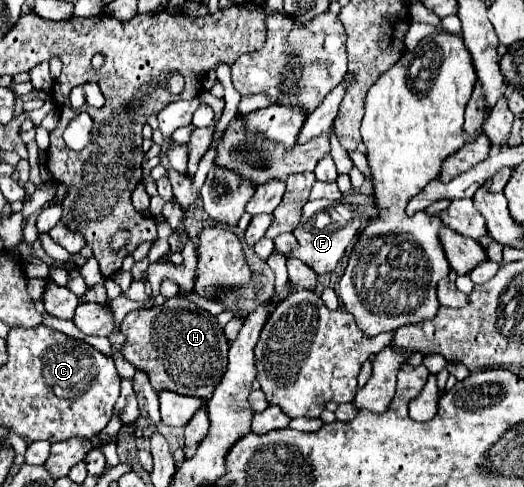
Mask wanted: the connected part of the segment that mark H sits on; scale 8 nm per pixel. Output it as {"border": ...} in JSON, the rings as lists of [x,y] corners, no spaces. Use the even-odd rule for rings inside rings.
{"border":[[[181,285],[179,295],[167,299],[161,307],[127,313],[121,323],[121,333],[125,335],[121,351],[131,365],[149,373],[155,391],[167,389],[207,401],[227,369],[229,341],[223,327],[217,323],[217,317],[199,309],[191,299],[185,297],[189,291],[191,289]]]}

